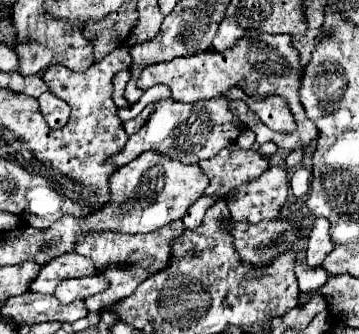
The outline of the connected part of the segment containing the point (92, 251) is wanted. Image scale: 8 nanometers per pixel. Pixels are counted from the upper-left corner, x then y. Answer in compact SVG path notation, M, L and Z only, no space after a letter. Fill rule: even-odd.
M168 224L166 228L154 230L150 234L108 234L108 232L100 232L100 234L86 234L82 238L78 238L76 244L76 252L80 256L86 256L90 262L94 262L94 268L98 270L100 276L104 276L110 286L94 296L88 296L84 300L86 310L88 312L102 312L102 308L110 308L122 300L126 300L128 296L132 296L136 292L136 288L150 278L152 274L162 272L168 266L168 260L172 256L172 240L178 238L184 232L184 224ZM144 258L152 258L152 264L148 268L138 268L140 262Z

